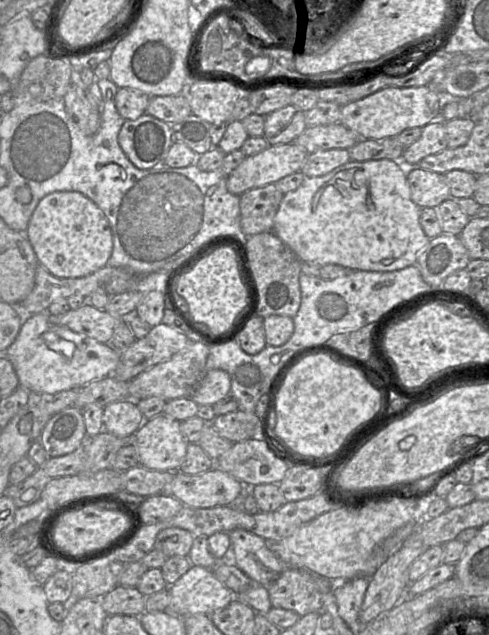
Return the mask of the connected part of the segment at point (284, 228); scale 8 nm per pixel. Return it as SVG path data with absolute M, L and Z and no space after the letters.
M350 159L327 174L306 176L297 189L285 193L274 218L273 231L302 262L390 272L415 265L430 241L420 223L421 209L411 199L407 166L401 160Z

